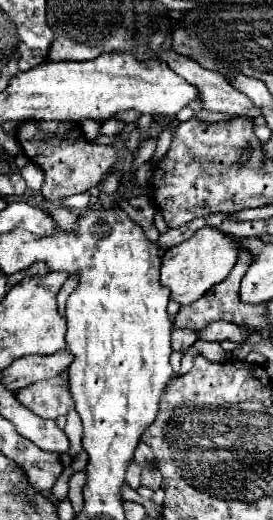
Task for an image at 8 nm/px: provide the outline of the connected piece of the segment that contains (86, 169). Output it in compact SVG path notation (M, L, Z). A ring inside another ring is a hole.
M22 122L16 130L16 140L24 150L28 150L36 142L37 147L31 153L33 157L28 158L44 170L46 180L40 192L46 200L52 202L60 202L62 198L98 186L114 166L118 152L113 146L97 145L84 140L84 136L80 136L78 124L73 122Z

